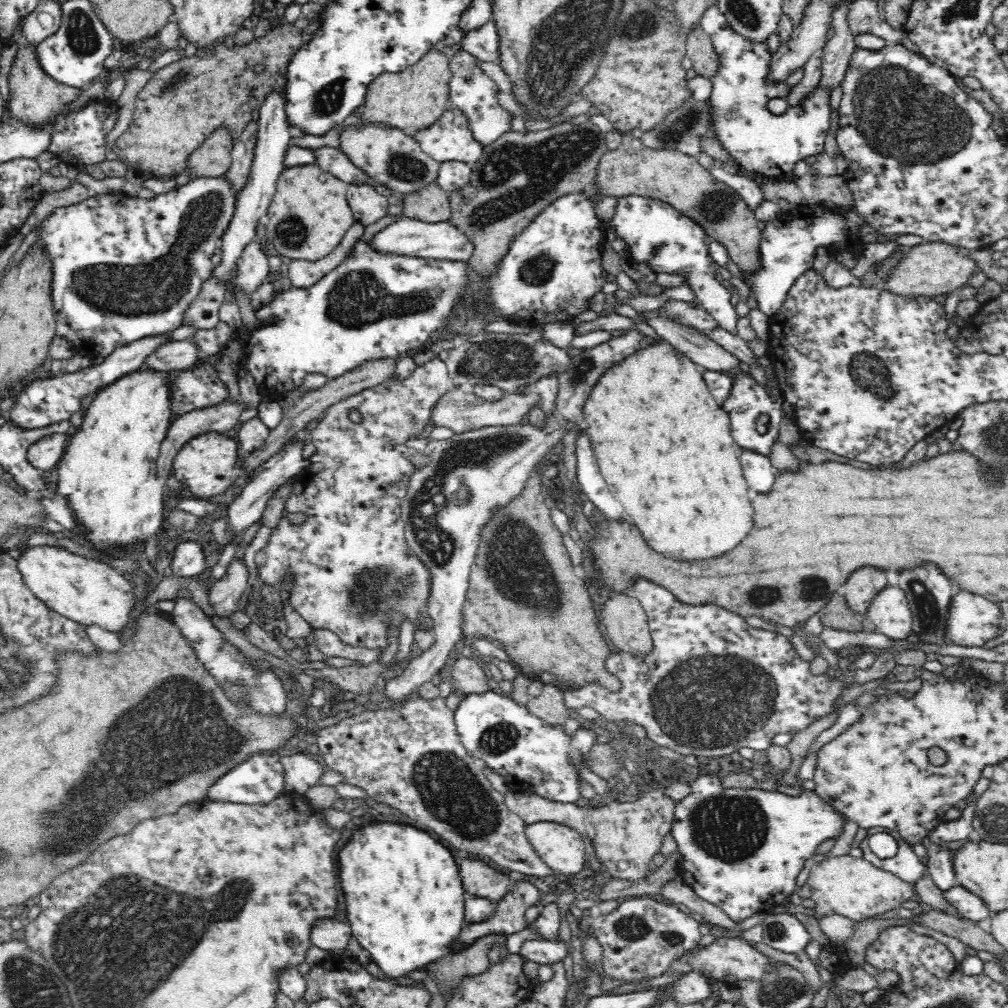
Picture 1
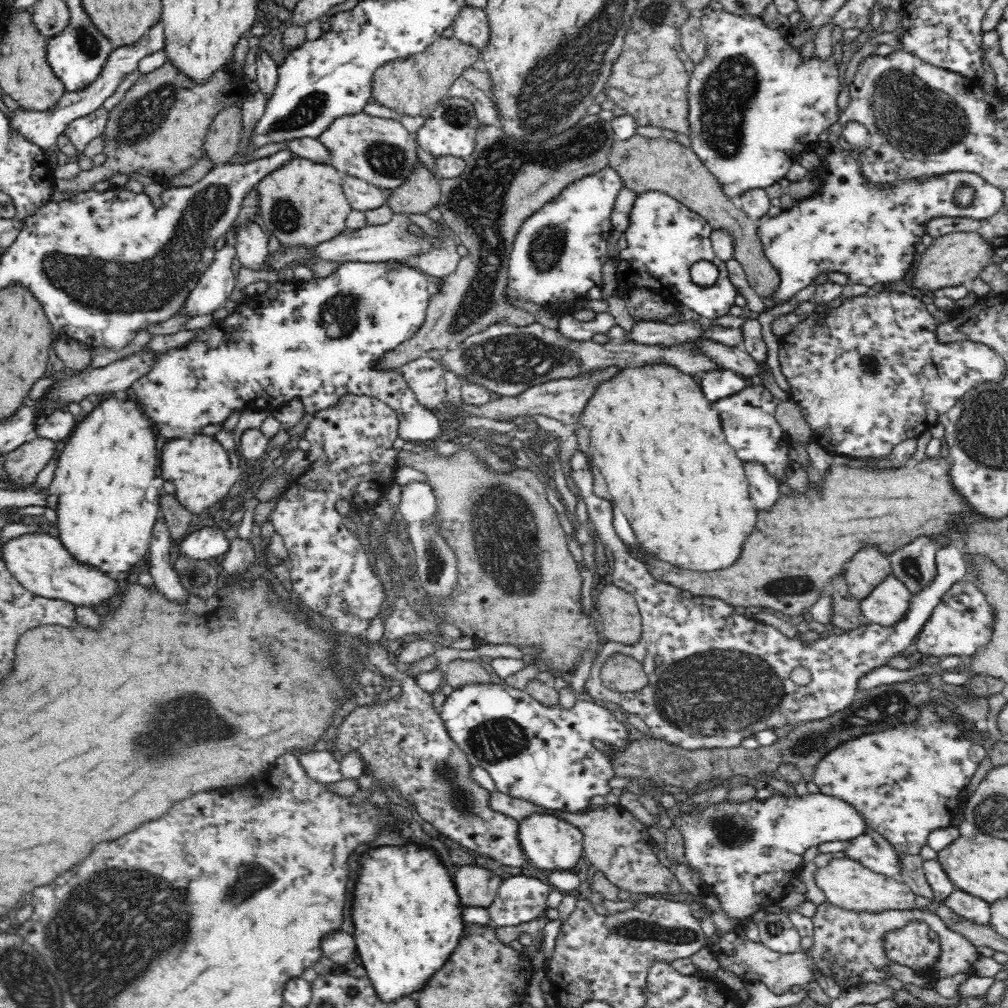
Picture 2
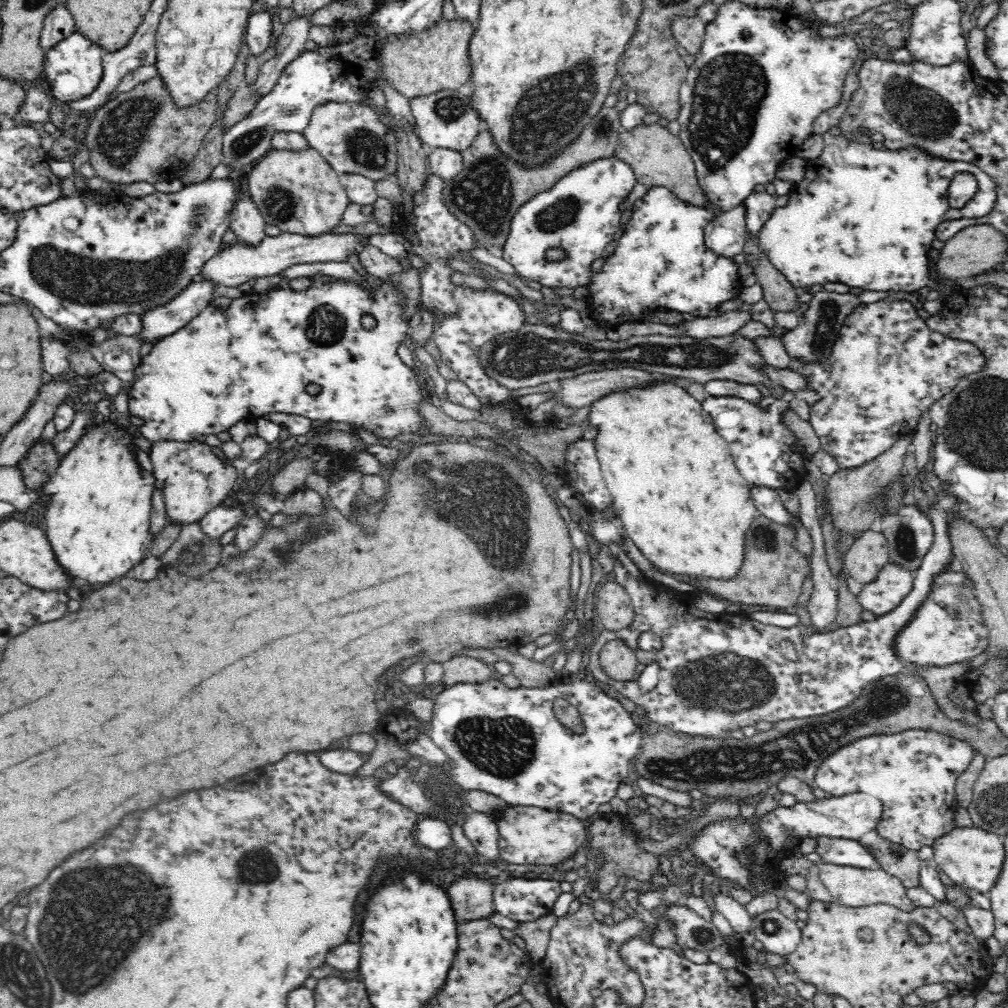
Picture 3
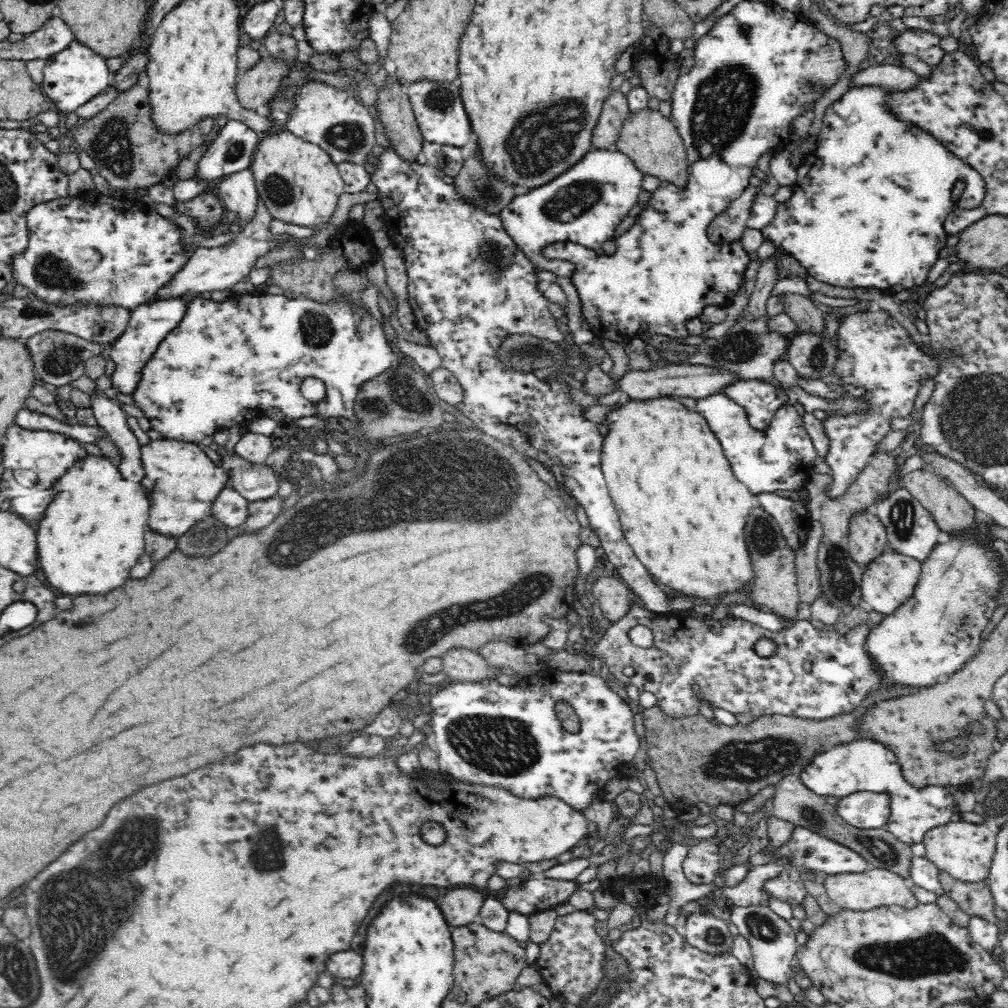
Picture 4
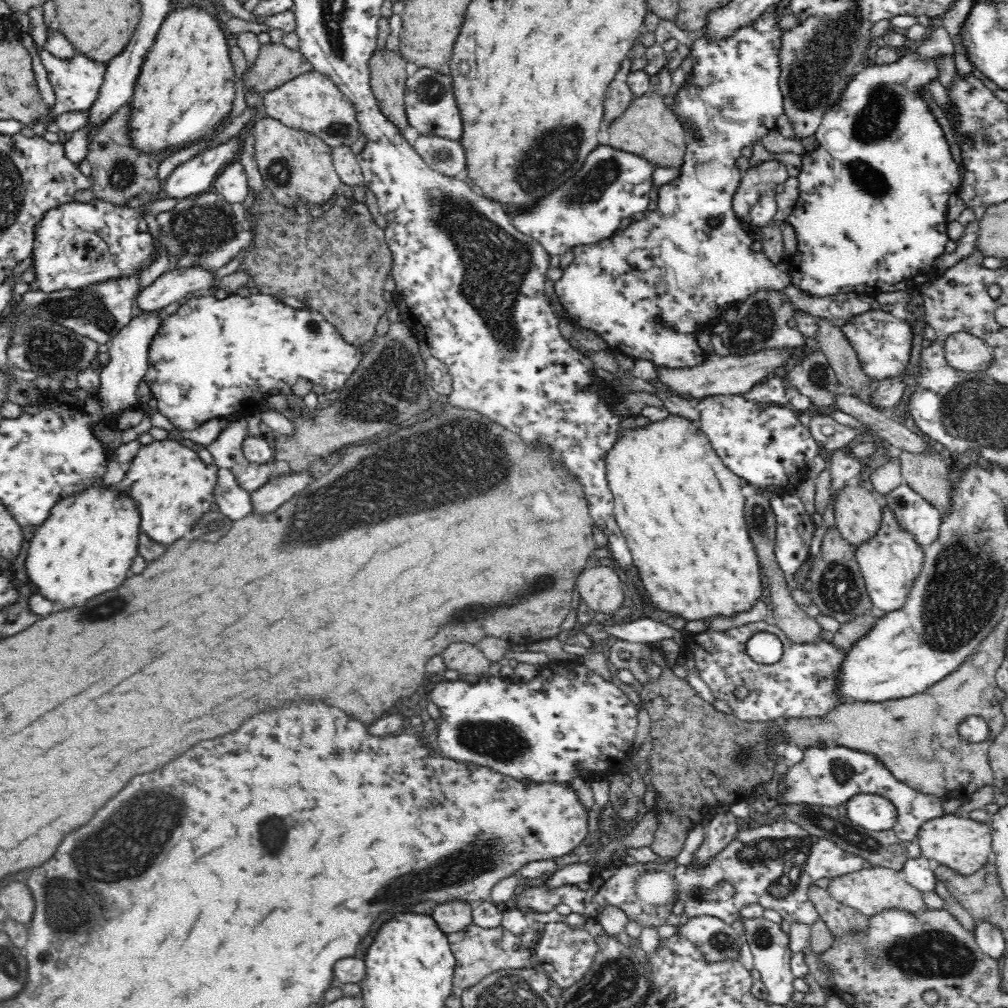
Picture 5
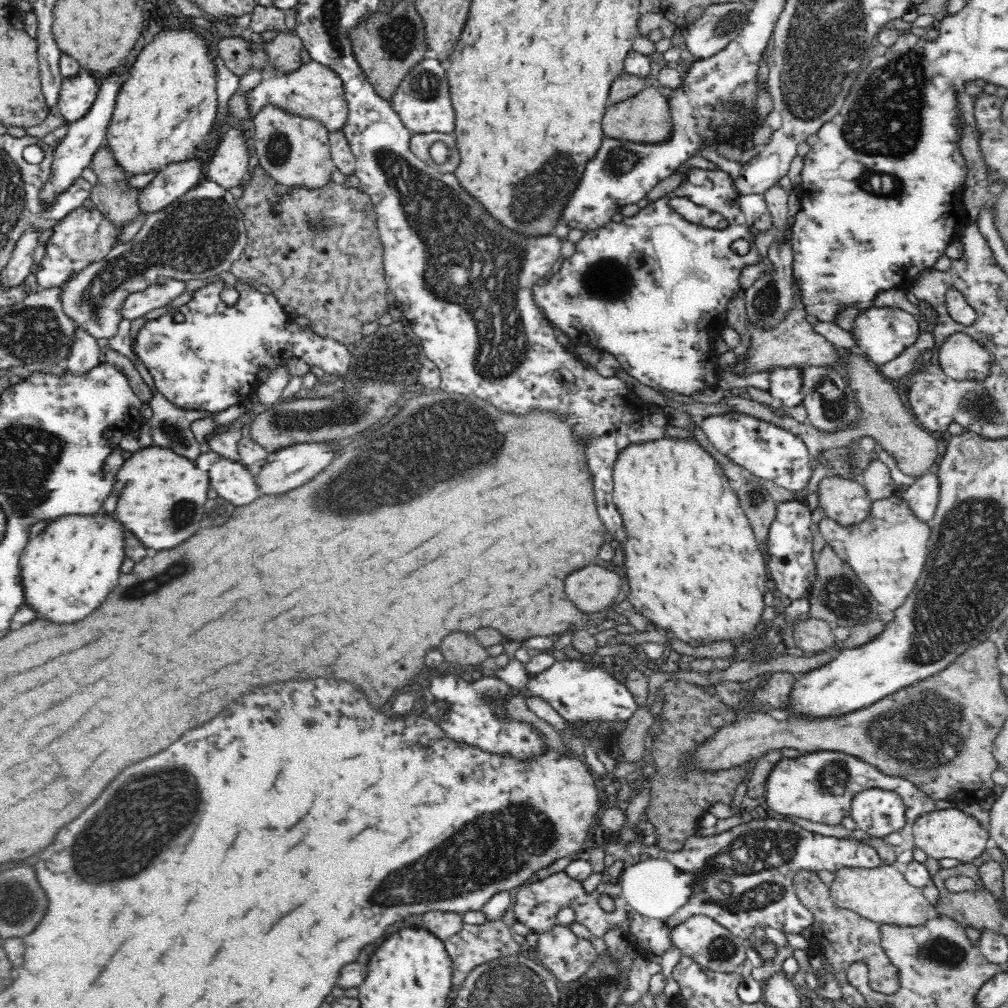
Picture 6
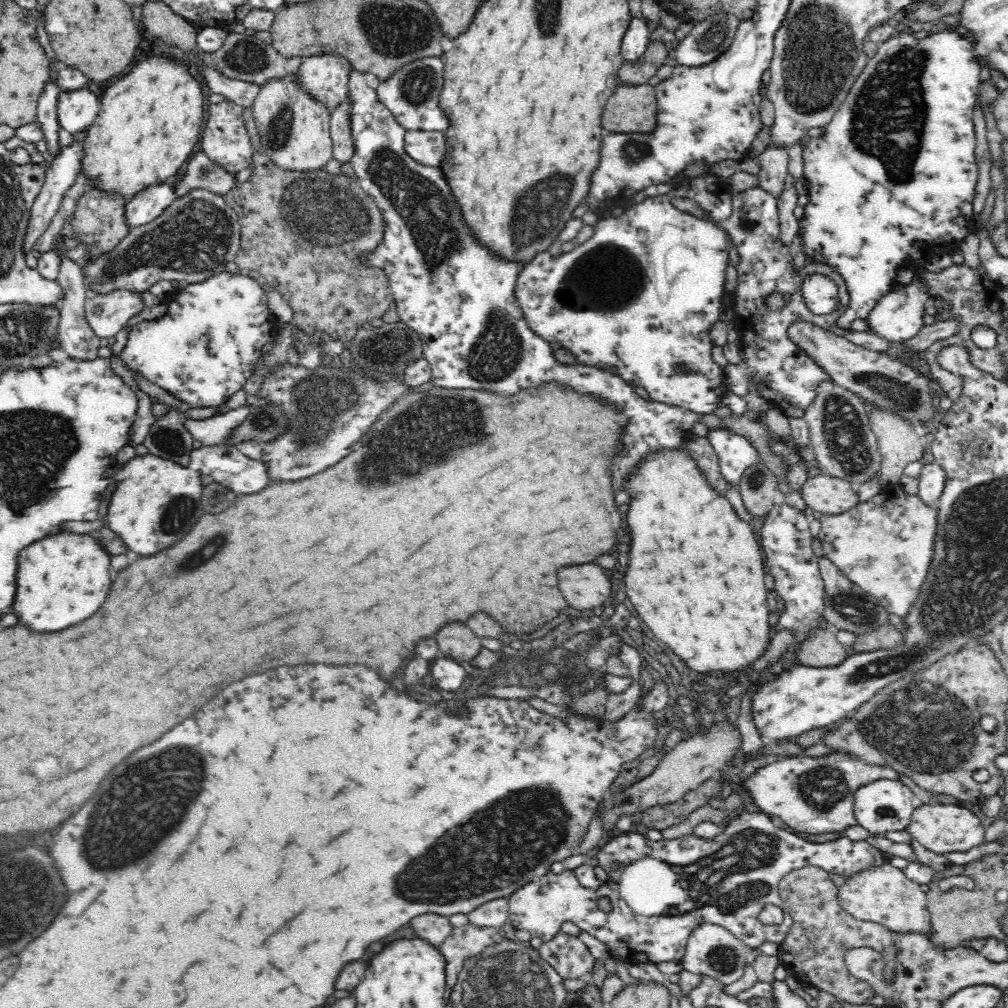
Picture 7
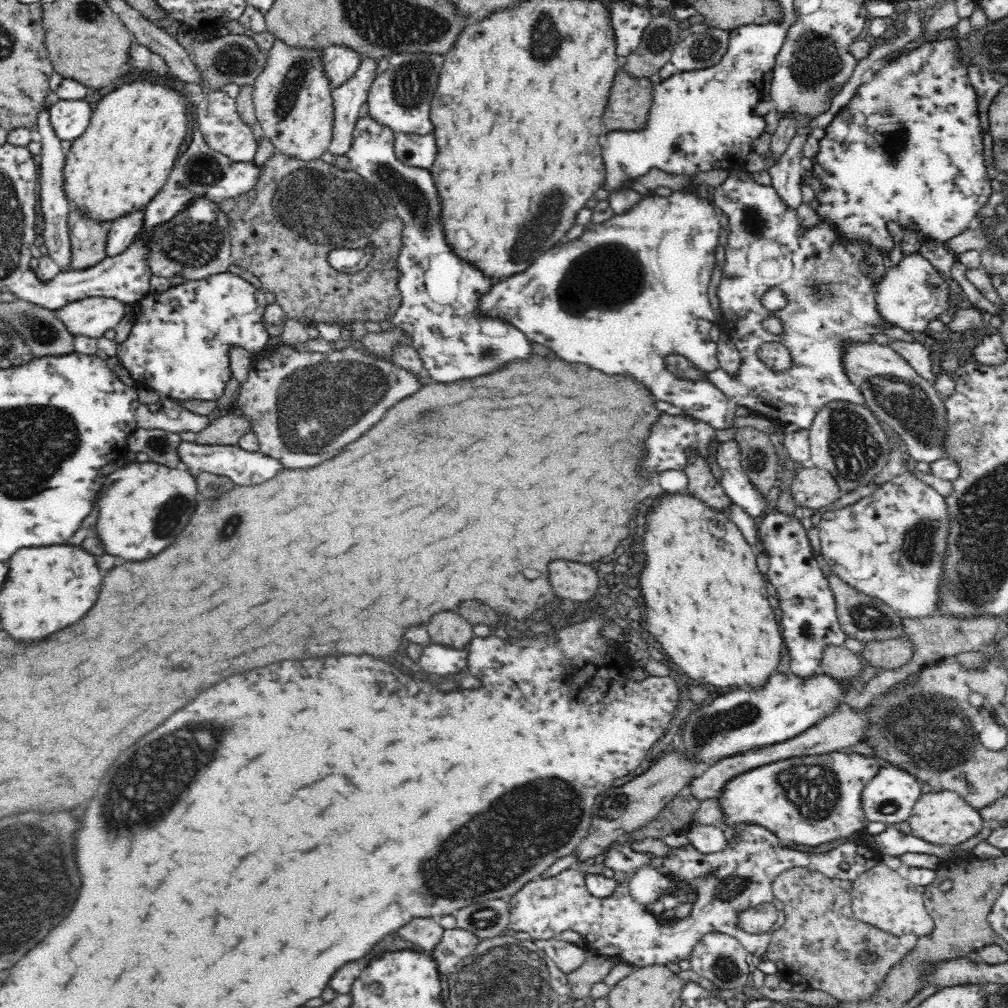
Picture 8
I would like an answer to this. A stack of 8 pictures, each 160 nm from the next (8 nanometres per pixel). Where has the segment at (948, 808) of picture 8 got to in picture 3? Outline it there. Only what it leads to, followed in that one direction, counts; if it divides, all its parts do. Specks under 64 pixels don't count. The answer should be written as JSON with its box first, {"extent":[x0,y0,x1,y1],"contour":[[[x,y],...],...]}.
{"extent":[932,826,1005,894],"contour":[[[955,826],[950,832],[939,836],[932,843],[932,862],[946,873],[956,885],[973,889],[982,894],[990,892],[998,878],[1005,850],[1001,836],[978,827]]]}

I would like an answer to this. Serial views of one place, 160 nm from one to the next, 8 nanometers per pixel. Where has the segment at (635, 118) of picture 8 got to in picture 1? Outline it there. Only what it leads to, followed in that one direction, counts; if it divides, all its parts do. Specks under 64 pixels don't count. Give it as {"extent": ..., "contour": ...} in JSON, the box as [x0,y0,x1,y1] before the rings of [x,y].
{"extent":[593,132,762,274],"contour":[[[631,132],[623,133],[620,144],[616,150],[604,153],[598,164],[597,177],[594,178],[593,185],[598,186],[603,198],[620,199],[624,196],[641,195],[643,198],[660,199],[670,203],[676,210],[698,223],[708,237],[724,245],[731,258],[730,266],[735,270],[749,274],[761,268],[761,254],[758,253],[758,248],[762,237],[758,222],[754,218],[754,206],[749,207],[731,186],[714,178],[712,171],[702,167],[694,156],[669,148],[650,149],[640,139],[634,138]]]}

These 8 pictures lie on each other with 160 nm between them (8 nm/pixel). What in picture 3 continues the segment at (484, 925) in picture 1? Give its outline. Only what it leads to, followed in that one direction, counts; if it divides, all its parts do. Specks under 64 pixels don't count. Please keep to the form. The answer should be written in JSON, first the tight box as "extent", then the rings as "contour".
{"extent":[493,877,562,922],"contour":[[[557,877],[550,880],[510,878],[493,887],[494,912],[505,922],[532,922],[553,913],[556,900],[562,894],[561,880]]]}

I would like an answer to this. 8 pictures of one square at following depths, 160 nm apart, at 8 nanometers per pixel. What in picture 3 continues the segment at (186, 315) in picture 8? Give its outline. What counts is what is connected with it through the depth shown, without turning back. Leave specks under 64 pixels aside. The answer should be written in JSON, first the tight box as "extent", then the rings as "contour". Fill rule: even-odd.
{"extent":[128,279,424,442],"contour":[[[335,279],[332,282],[325,281],[320,287],[310,286],[302,291],[294,291],[290,288],[282,289],[277,286],[266,294],[250,292],[239,298],[232,299],[226,310],[220,310],[210,303],[202,312],[199,312],[186,326],[180,328],[160,339],[149,353],[141,358],[141,362],[135,370],[131,389],[128,392],[128,413],[133,419],[140,422],[140,432],[144,439],[150,441],[182,441],[192,442],[198,436],[218,435],[232,428],[237,422],[266,417],[267,414],[294,414],[294,416],[304,416],[312,421],[321,420],[323,423],[347,423],[356,424],[358,428],[370,432],[374,437],[392,440],[396,436],[407,433],[407,438],[414,435],[416,430],[422,428],[422,419],[418,417],[418,406],[422,402],[424,395],[423,388],[418,382],[418,376],[414,369],[402,361],[402,357],[397,353],[397,348],[402,340],[407,340],[410,335],[408,321],[402,316],[404,312],[404,302],[402,294],[390,279],[384,280],[379,288],[372,288],[370,292],[361,289],[356,282],[345,279]],[[372,316],[376,326],[374,328],[364,328],[362,318]],[[308,383],[320,386],[321,394],[310,396],[306,393],[305,386]]]}

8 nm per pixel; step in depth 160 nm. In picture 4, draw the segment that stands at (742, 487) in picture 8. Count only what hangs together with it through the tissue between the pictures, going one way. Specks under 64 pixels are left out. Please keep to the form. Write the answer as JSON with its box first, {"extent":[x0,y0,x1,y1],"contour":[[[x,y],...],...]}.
{"extent":[696,393,817,496],"contour":[[[724,393],[714,394],[696,402],[696,412],[710,427],[722,447],[724,457],[730,463],[732,474],[744,483],[749,491],[757,496],[764,493],[774,493],[777,490],[791,490],[794,494],[804,490],[804,484],[810,480],[813,472],[813,462],[817,460],[817,451],[804,428],[803,416],[800,416],[793,405],[780,407],[768,426],[756,429],[750,423],[746,409],[739,406],[732,398]]]}

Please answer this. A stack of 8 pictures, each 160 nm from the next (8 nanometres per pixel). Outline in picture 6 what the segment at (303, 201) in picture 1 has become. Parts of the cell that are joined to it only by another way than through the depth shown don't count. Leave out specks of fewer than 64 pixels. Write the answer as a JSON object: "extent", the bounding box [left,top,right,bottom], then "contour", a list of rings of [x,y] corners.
{"extent":[251,103,336,187],"contour":[[[266,103],[251,120],[254,122],[256,156],[260,165],[262,165],[278,183],[288,185],[289,187],[322,187],[324,186],[323,184],[332,180],[331,175],[336,168],[331,157],[329,130],[320,119],[292,114],[290,111],[282,109],[282,107],[274,105],[274,103]]]}

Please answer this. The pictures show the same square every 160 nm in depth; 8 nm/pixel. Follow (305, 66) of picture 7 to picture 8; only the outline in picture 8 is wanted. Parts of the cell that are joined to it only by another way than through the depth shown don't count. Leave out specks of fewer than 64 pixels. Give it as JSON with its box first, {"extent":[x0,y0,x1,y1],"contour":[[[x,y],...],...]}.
{"extent":[325,44,362,86],"contour":[[[344,44],[328,46],[325,52],[325,69],[330,85],[340,86],[360,68],[362,54]]]}

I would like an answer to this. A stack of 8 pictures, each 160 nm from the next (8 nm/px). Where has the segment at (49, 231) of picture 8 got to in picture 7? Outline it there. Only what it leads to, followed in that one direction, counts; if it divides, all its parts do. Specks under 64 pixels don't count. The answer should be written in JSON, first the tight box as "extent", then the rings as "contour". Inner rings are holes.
{"extent":[35,82,100,359],"contour":[[[52,82],[46,85],[44,92],[37,102],[37,111],[35,123],[40,127],[42,131],[42,138],[48,146],[48,154],[52,158],[56,158],[60,152],[62,152],[63,147],[60,146],[60,136],[58,136],[58,130],[60,130],[60,125],[57,119],[57,102],[60,90],[58,90],[57,83]],[[62,254],[59,260],[57,281],[64,289],[64,300],[58,307],[59,324],[56,328],[56,334],[60,340],[60,346],[69,357],[79,359],[95,359],[98,357],[100,348],[100,337],[90,328],[85,319],[83,304],[90,295],[86,290],[85,273],[83,272],[82,262],[72,260],[70,256]]]}

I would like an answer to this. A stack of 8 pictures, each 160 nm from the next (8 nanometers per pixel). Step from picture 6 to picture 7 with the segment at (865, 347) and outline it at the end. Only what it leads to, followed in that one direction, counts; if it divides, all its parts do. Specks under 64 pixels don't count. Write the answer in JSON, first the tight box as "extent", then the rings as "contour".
{"extent":[866,265,934,342],"contour":[[[918,265],[914,270],[914,277],[910,284],[896,286],[896,282],[891,285],[874,305],[866,318],[866,324],[870,332],[876,333],[892,342],[904,342],[918,334],[924,324],[924,314],[926,314],[926,304],[934,299],[930,293],[930,285],[926,283],[925,274],[927,272],[925,265]]]}

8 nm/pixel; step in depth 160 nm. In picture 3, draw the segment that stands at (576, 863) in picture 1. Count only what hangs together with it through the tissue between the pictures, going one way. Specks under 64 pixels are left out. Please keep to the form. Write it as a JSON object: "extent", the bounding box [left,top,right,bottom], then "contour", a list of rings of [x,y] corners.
{"extent":[491,805,586,865],"contour":[[[508,805],[491,812],[502,858],[514,864],[556,865],[586,840],[585,820],[559,810]]]}

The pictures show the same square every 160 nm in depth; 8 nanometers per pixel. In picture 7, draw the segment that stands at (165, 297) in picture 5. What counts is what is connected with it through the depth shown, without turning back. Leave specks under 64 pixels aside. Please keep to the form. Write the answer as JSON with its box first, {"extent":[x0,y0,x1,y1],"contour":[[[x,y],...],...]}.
{"extent":[83,289,144,337],"contour":[[[116,289],[89,295],[83,304],[85,319],[100,337],[115,336],[129,320],[144,308],[142,293]]]}

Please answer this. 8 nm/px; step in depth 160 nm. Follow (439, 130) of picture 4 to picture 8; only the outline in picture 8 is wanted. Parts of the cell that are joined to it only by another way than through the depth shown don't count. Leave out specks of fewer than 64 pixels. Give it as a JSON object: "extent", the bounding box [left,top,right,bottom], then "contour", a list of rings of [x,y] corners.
{"extent":[367,51,443,136],"contour":[[[394,51],[388,59],[388,68],[377,75],[367,94],[367,116],[380,126],[390,129],[394,134],[406,133],[418,136],[431,134],[430,102],[443,67],[443,55],[430,52]]]}

